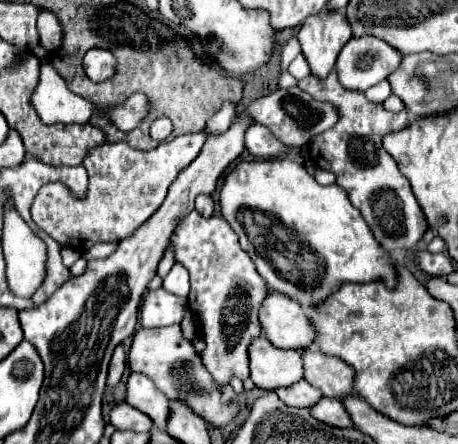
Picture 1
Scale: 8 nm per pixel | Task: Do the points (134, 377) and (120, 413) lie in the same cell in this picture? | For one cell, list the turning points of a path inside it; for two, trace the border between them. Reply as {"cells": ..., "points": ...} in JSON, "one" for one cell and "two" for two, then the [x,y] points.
{"cells":"two","points":[[125,401],[127,404],[130,404],[131,406],[137,408],[137,410],[144,412],[153,421],[154,427]]}

